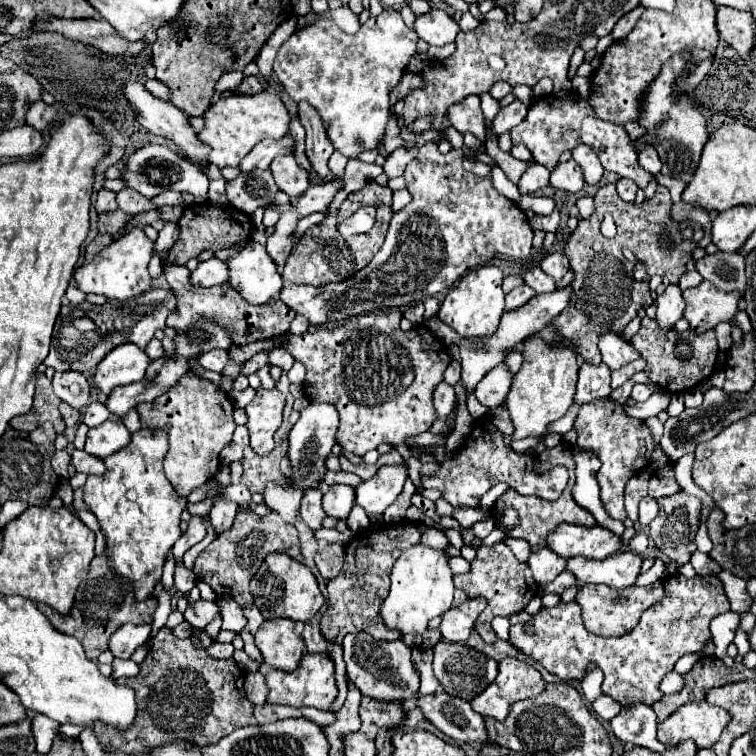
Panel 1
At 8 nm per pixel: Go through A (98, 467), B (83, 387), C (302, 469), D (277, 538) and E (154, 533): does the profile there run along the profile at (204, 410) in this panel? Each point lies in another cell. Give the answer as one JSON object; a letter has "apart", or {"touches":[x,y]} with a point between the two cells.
{"A":"apart","B":"apart","C":"apart","D":"apart","E":{"touches":[163,458]}}

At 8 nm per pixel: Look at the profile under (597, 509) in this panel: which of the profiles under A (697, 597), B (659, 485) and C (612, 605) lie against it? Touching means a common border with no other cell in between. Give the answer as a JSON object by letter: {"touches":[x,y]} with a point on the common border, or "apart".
{"A":"apart","B":"apart","C":"apart"}

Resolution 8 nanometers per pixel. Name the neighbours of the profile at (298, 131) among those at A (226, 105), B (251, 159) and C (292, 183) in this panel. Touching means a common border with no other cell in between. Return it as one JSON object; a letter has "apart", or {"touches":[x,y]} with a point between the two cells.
{"A":{"touches":[289,125]},"B":{"touches":[293,140]},"C":{"touches":[299,164]}}

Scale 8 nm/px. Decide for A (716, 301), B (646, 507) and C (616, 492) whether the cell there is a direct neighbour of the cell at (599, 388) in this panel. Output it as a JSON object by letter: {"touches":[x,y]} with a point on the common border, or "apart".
{"A":"apart","B":"apart","C":{"touches":[595,399]}}

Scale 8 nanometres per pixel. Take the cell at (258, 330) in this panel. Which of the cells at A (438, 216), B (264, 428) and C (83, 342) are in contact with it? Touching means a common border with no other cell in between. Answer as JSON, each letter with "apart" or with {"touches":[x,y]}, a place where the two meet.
{"A":{"touches":[287,305]},"B":"apart","C":{"touches":[176,304]}}

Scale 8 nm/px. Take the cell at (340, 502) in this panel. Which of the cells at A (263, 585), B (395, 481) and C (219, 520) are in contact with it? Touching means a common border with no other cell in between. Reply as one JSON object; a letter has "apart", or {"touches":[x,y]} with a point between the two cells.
{"A":"apart","B":{"touches":[354,495]},"C":"apart"}

